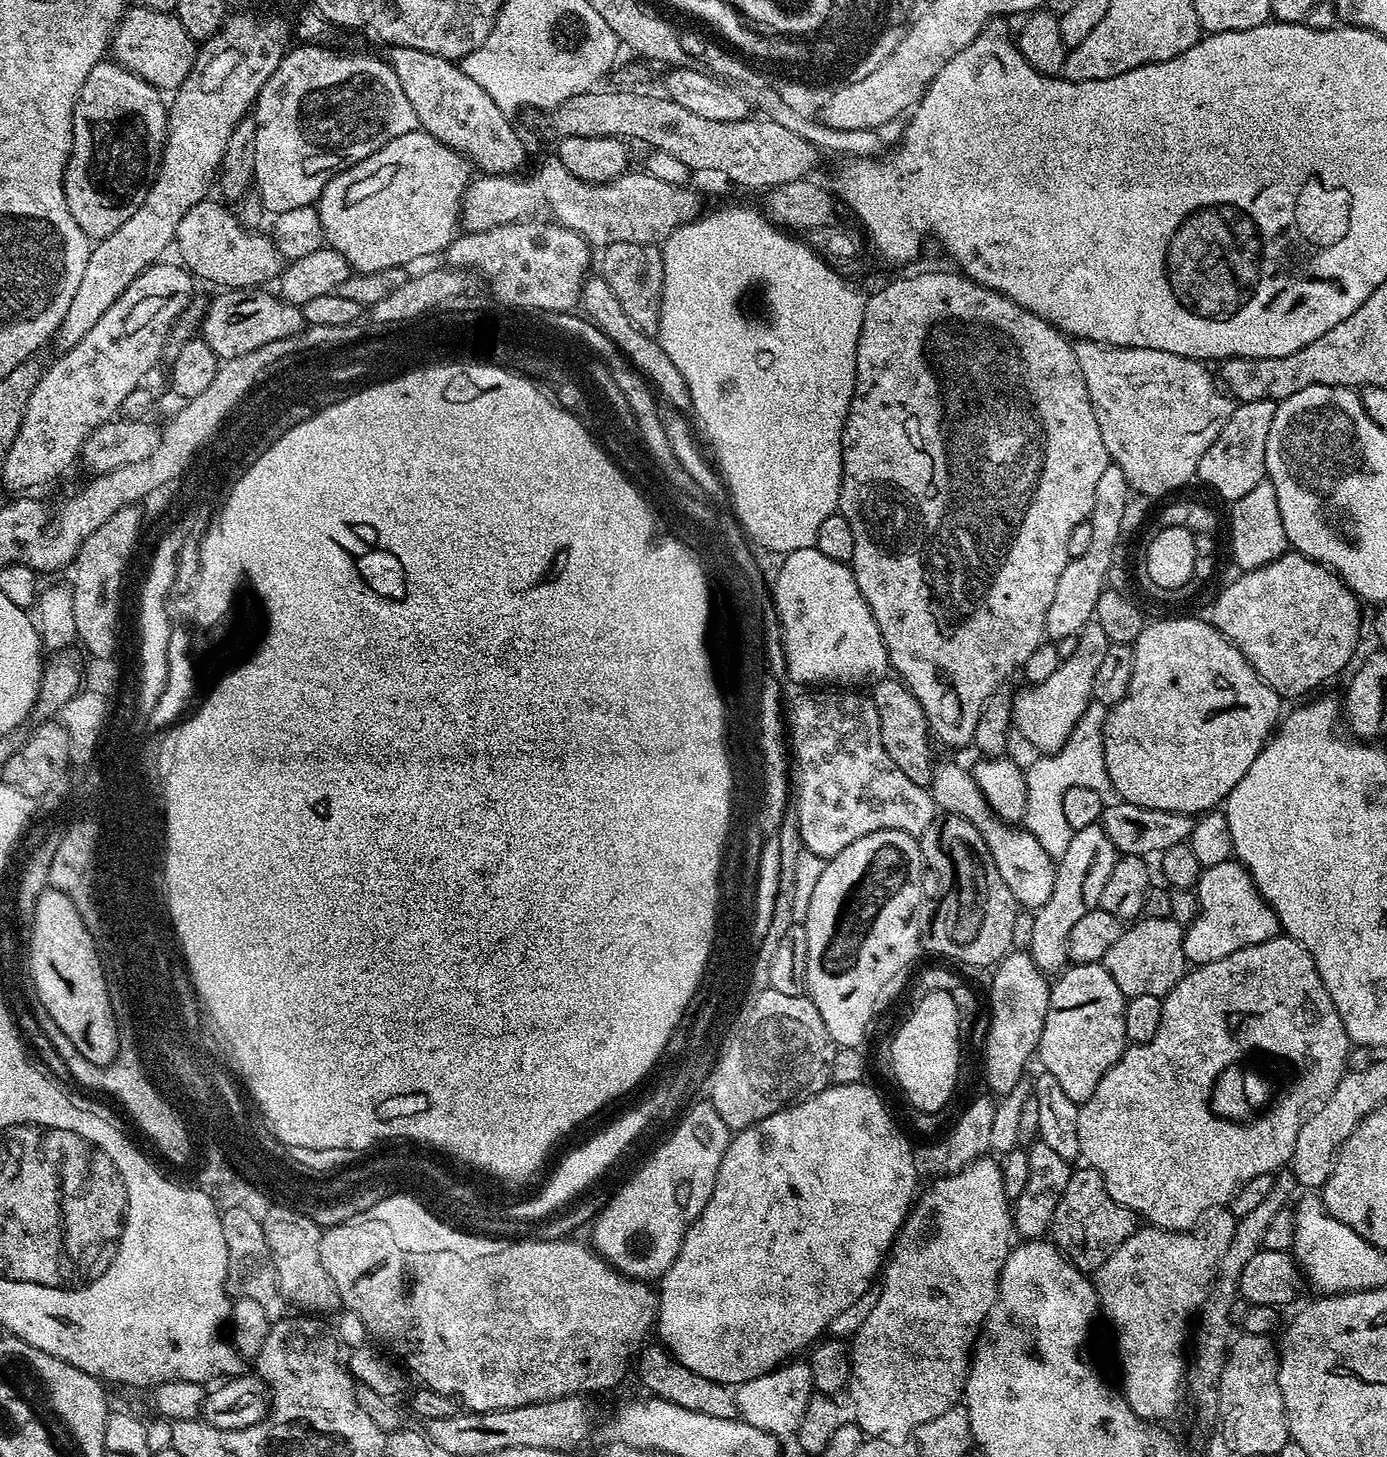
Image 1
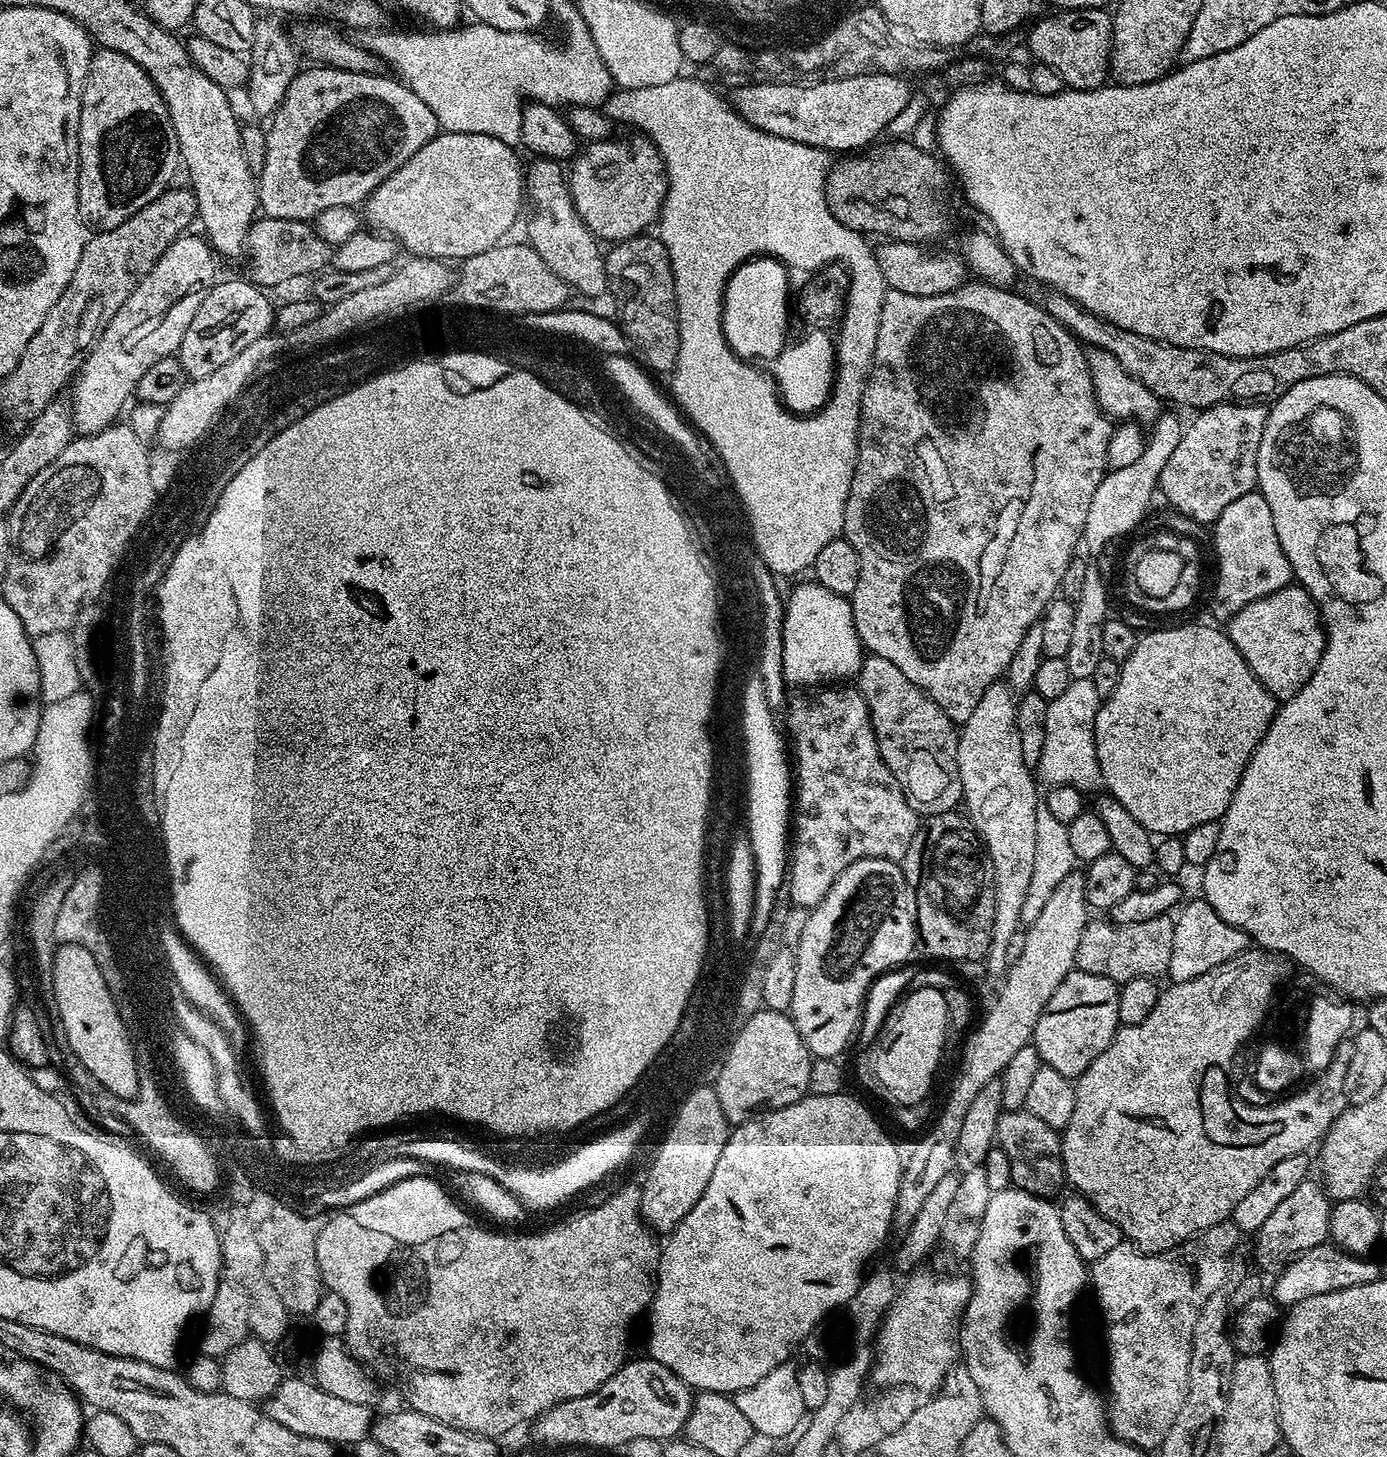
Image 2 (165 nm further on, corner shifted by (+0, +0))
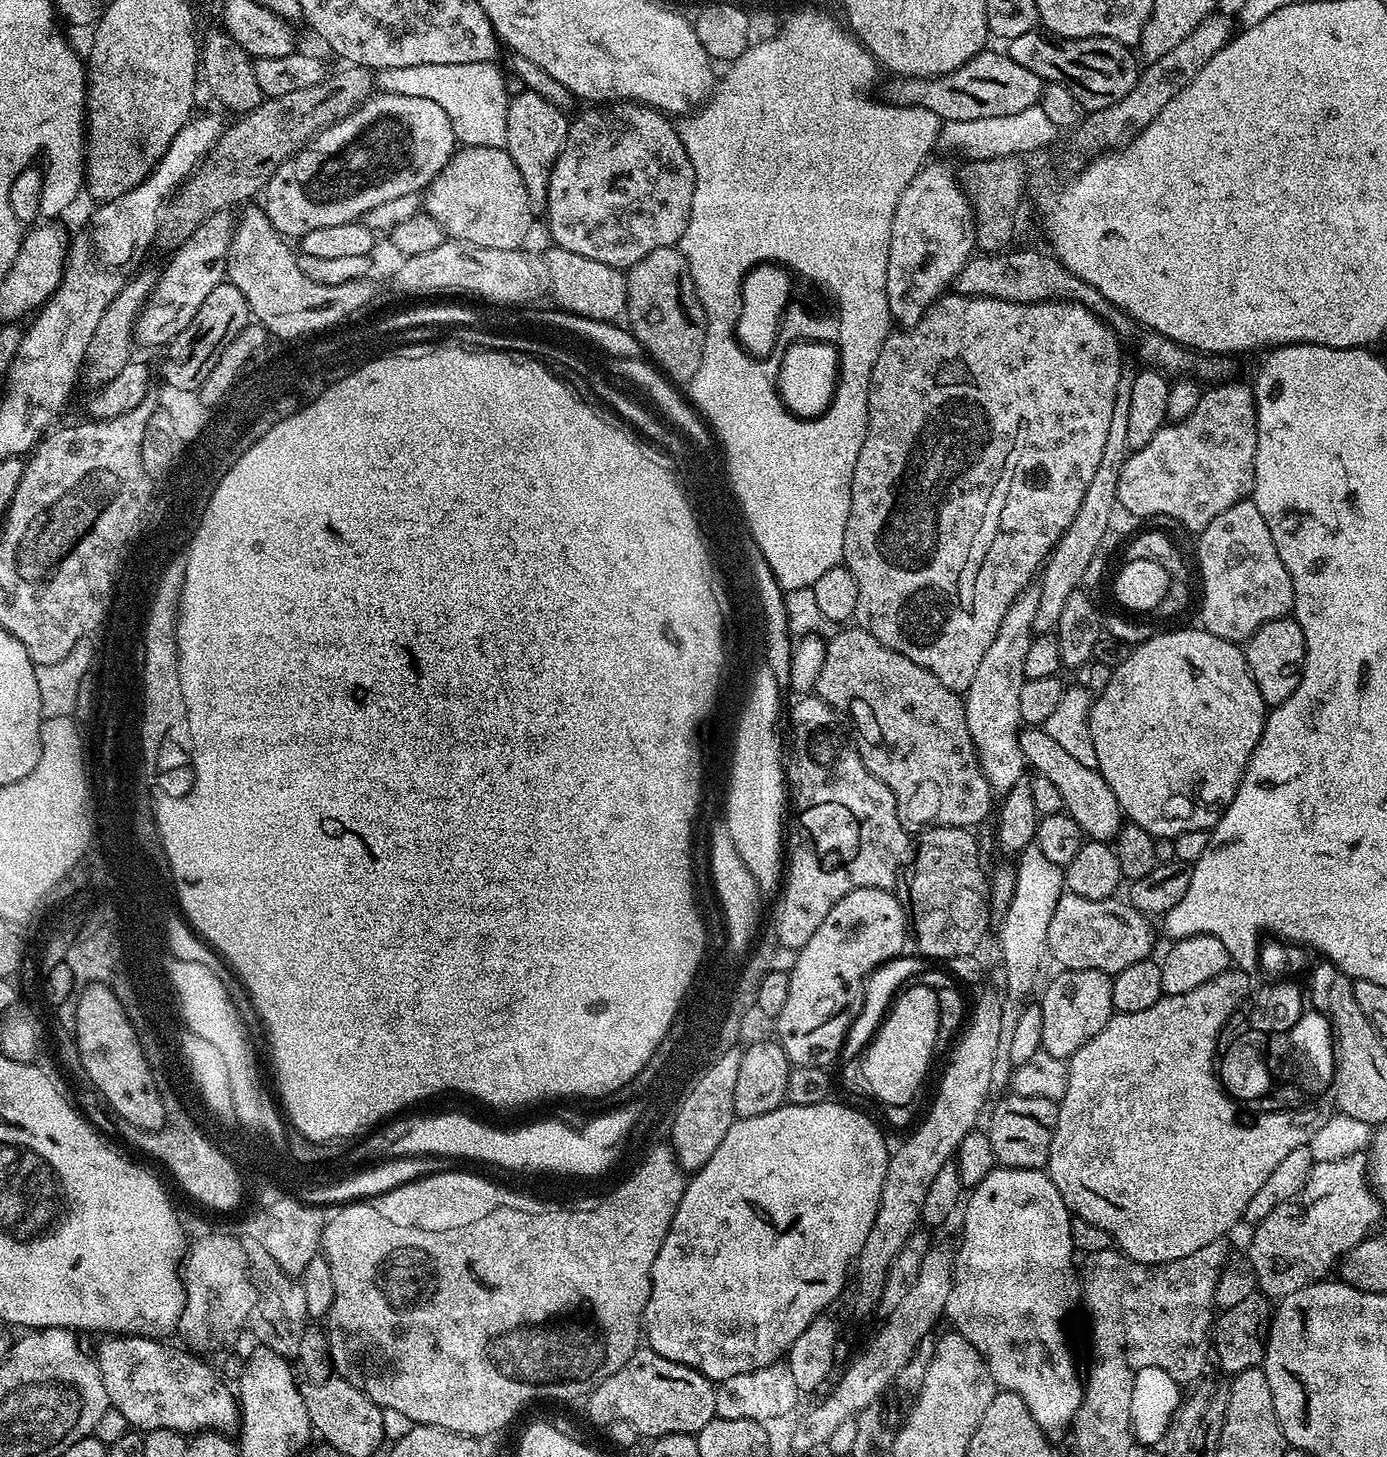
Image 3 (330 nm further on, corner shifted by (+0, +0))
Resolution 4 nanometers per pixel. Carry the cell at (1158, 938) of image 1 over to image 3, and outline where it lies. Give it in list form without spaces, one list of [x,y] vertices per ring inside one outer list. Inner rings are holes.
[[[1065,891],[1058,898],[1058,906],[1054,906],[1054,918],[1050,918],[1046,952],[1061,964],[1061,969],[1069,972],[1098,970],[1113,977],[1126,970],[1126,966],[1134,966],[1134,962],[1153,955],[1152,943],[1156,936],[1152,933],[1152,924],[1149,917],[1123,899],[1091,900]]]

